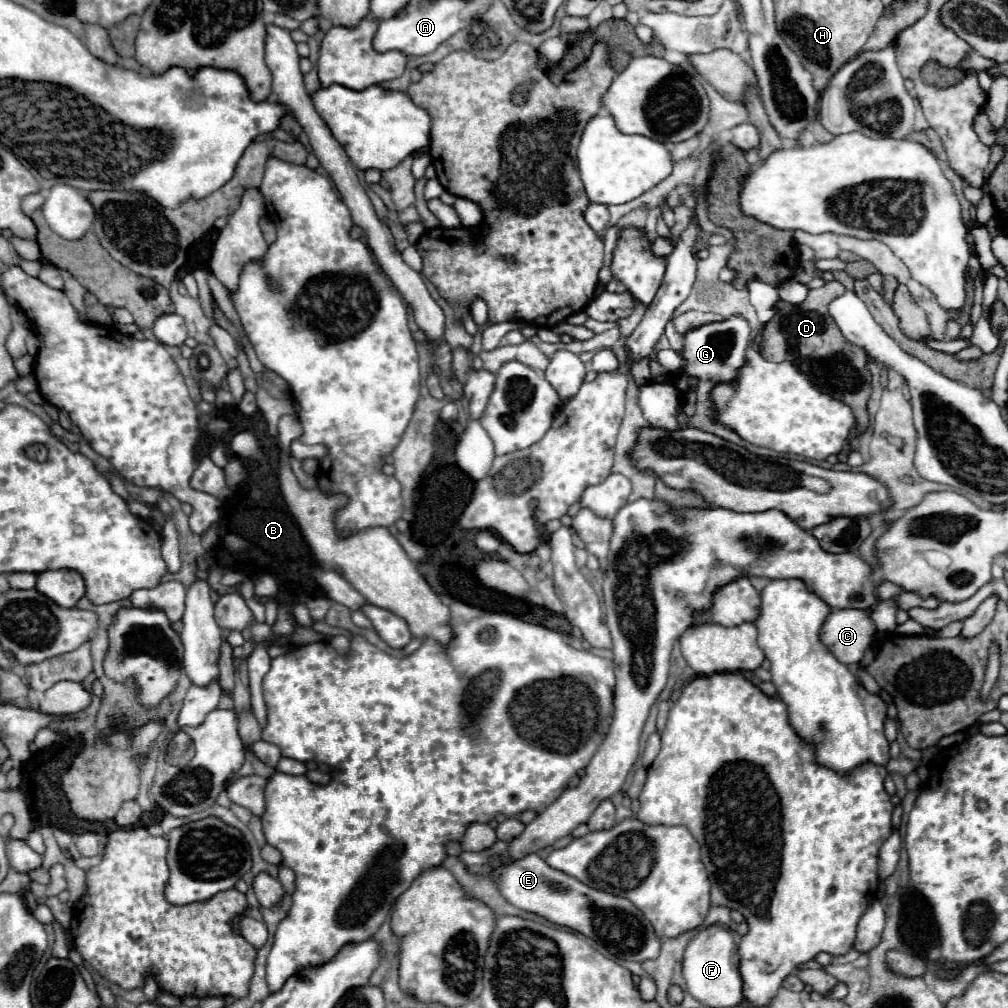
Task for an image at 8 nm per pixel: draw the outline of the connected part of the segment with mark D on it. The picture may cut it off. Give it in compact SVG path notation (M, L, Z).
M831 280L817 290L809 290L807 298L799 306L795 304L791 306L789 302L779 300L775 306L775 316L765 324L761 332L761 348L763 348L761 354L765 356L765 360L771 360L771 362L789 360L789 362L799 362L795 366L799 366L801 370L811 370L815 384L823 392L851 406L857 418L857 434L861 434L867 428L865 404L871 392L871 386L869 386L871 376L869 376L869 370L865 368L869 358L861 348L857 348L855 344L849 344L841 336L841 330L837 328L835 320L827 314L829 300L839 296L841 292L845 292L845 288L839 282Z

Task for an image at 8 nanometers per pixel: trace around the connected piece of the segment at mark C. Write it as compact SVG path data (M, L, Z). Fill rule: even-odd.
M833 610L827 618L827 622L821 628L821 640L823 644L833 652L833 656L843 664L861 662L865 650L875 640L875 624L873 620L861 612L861 610Z

